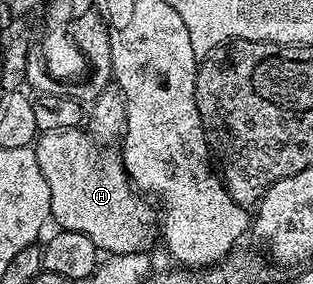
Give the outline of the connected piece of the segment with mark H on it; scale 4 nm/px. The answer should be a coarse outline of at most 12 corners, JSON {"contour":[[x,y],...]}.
{"contour":[[84,128],[41,133],[52,220],[144,253],[159,213]]}

